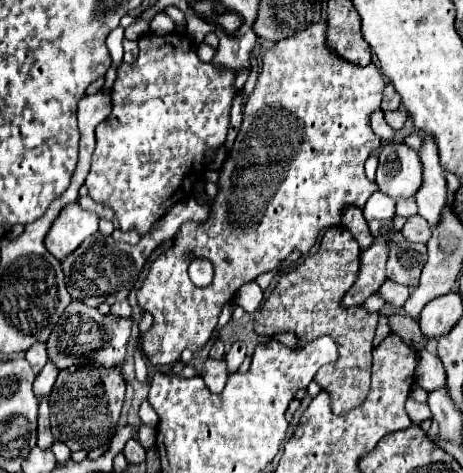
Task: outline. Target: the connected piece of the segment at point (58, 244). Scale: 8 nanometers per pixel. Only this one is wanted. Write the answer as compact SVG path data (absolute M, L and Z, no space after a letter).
M71 202L55 218L53 226L45 236L45 248L57 258L65 258L71 250L77 250L81 242L95 234L99 228L99 216L95 212L83 210L79 202Z

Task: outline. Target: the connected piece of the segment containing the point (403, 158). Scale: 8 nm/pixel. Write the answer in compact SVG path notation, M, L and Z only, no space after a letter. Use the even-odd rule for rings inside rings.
M387 144L379 152L377 184L391 198L409 198L421 186L423 166L419 154L407 144Z

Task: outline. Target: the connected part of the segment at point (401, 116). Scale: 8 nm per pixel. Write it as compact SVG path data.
M399 108L399 110L395 110L395 112L385 112L385 120L387 120L387 124L389 124L393 130L401 130L403 124L405 124L405 120L407 120L407 112L405 112L403 108Z

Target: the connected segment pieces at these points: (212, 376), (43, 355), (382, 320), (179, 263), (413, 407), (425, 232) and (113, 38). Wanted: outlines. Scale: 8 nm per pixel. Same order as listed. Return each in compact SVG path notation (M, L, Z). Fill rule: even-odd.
M207 360L203 364L203 368L199 370L199 376L203 378L205 386L211 390L211 392L221 392L223 386L227 384L227 366L225 366L225 360L223 362L215 362L215 360Z
M41 342L33 344L33 346L27 350L25 358L27 358L27 362L31 364L33 372L39 374L39 372L43 370L43 366L47 364L47 350L45 350L45 344L41 344Z
M379 316L379 324L377 324L377 332L375 332L375 340L373 340L373 344L375 346L379 346L381 344L381 340L385 340L385 336L387 334L391 334L391 328L389 328L389 318L387 316Z
M319 22L319 24L313 24L309 26L307 30L291 36L291 38L285 38L281 42L277 42L271 50L267 50L263 54L263 66L261 66L261 74L259 74L259 80L257 80L257 86L253 90L253 94L247 98L245 102L245 108L243 108L243 124L239 128L239 134L233 142L233 148L223 164L223 168L219 170L219 192L215 196L215 200L211 202L211 198L207 196L205 192L205 186L203 182L195 188L195 192L199 194L205 194L205 202L211 204L211 214L209 218L203 222L203 224L197 224L197 222L185 222L179 232L175 234L173 238L173 246L169 250L165 250L149 268L149 274L147 278L143 280L139 292L137 292L137 304L149 312L153 316L153 324L151 328L143 334L143 342L141 342L141 348L143 348L143 354L147 356L147 360L153 364L153 366L167 366L167 364L173 364L175 360L181 358L183 350L199 350L203 348L209 340L211 340L211 334L217 326L217 320L219 320L219 314L223 310L223 306L227 302L231 302L237 294L237 290L247 284L247 282L253 282L259 274L267 272L267 270L273 270L277 268L295 248L301 250L301 254L307 254L311 250L311 246L315 244L317 236L321 230L327 230L331 226L339 226L341 222L341 210L343 206L349 206L349 204L355 204L359 208L365 206L367 198L377 190L377 184L373 184L367 176L365 176L365 170L363 170L363 164L367 160L369 154L373 154L379 146L381 146L381 138L371 130L371 112L379 108L381 104L381 92L385 88L385 78L381 74L381 70L375 66L375 64L369 64L365 68L359 68L359 66L351 66L349 62L343 62L339 58L335 58L327 46L325 46L325 24ZM195 258L207 258L211 264L213 264L213 282L209 286L195 286L191 280L189 280L189 264L195 260Z
M409 397L407 402L405 402L405 410L407 410L407 416L411 418L413 424L419 424L419 422L431 418L431 410L429 410L427 404L419 404L419 402L415 402L415 400L411 400Z
M411 216L401 234L409 242L427 242L427 238L431 238L431 228L427 226L427 220L423 216Z
M117 26L109 36L107 36L107 48L111 52L111 58L113 58L113 66L119 66L121 60L123 60L123 28Z

